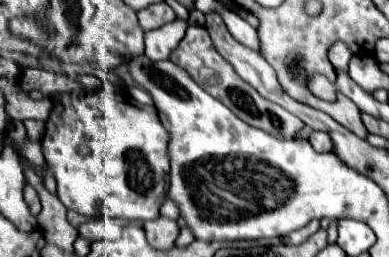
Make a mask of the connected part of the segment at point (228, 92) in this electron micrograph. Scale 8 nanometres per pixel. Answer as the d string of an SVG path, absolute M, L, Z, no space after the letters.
M190 25L184 39L180 41L178 49L174 53L170 53L170 61L176 61L176 65L184 67L192 79L212 97L216 97L220 103L224 103L236 117L240 117L244 123L254 125L266 133L270 133L272 137L278 139L292 139L300 129L302 129L302 121L298 117L294 117L292 113L288 113L286 109L278 107L276 103L260 97L260 93L256 93L256 89L252 89L242 77L236 77L236 71L232 69L232 65L228 65L228 61L224 61L214 49L212 49L212 39L208 35L208 31L204 27L198 25Z

